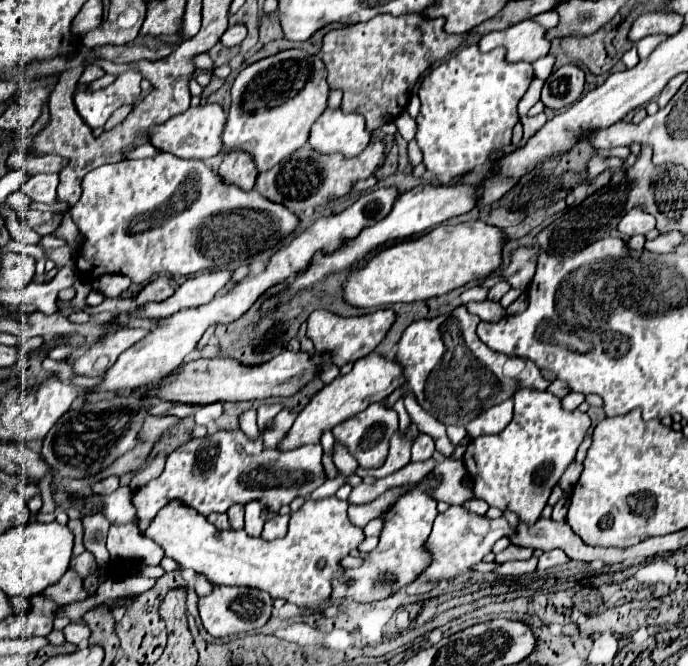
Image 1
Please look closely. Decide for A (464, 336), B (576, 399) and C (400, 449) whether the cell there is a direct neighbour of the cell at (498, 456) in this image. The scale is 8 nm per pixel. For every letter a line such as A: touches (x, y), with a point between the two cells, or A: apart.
A: touches (529, 387)
B: touches (566, 409)
C: apart

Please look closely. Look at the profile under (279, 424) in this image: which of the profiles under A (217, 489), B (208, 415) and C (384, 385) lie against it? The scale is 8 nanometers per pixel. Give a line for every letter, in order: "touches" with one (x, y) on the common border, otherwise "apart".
A: touches (266, 445)
B: apart
C: touches (287, 430)

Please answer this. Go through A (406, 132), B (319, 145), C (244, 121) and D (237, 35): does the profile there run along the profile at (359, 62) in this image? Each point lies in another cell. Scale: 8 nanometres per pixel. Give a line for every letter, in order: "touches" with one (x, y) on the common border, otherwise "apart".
A: touches (399, 114)
B: touches (359, 115)
C: touches (326, 71)
D: apart

